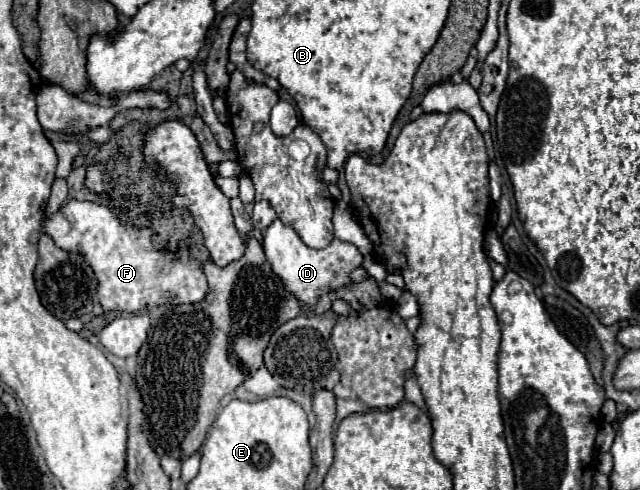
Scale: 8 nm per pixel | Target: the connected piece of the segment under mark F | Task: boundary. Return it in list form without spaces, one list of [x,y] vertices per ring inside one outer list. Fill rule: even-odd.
[[[68,200],[56,214],[44,218],[42,232],[48,234],[58,248],[78,252],[90,262],[98,278],[98,300],[104,312],[138,312],[144,306],[164,302],[200,302],[208,292],[202,266],[194,264],[186,250],[176,254],[158,250],[150,230],[126,228],[108,208],[94,202]]]

